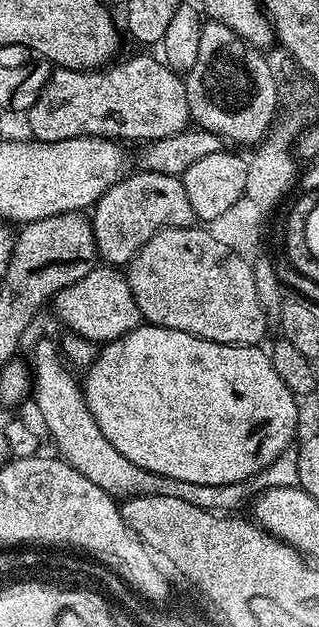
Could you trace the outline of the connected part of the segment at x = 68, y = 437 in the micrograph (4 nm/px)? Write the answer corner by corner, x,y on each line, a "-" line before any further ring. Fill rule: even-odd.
47,345
39,349
35,357
35,373
33,369
33,401
35,397
35,409
43,420
49,436
55,440
58,456
67,461
85,479
90,479
101,487
114,499
126,499
128,497
140,497
141,495
173,495
177,499
185,499
185,503
193,503
202,509
212,511
235,511
246,495
248,486
243,483
236,485
194,485
193,483
181,483
177,479
169,479
157,475
153,471
145,471
137,468
105,435
101,435
101,427
97,427
97,419
93,419
93,411
83,398
83,390
78,380
67,377
65,370
59,366
61,357
58,352
51,353

